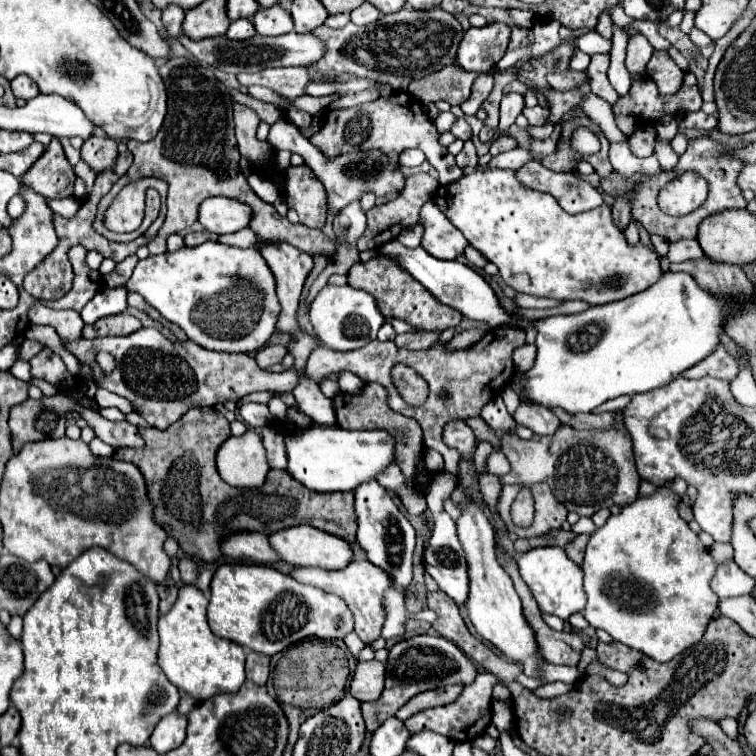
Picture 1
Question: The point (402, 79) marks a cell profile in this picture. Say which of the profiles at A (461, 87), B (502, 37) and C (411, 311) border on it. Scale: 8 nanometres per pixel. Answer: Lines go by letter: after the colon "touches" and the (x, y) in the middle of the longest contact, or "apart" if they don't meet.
A: touches (428, 75)
B: touches (458, 47)
C: apart

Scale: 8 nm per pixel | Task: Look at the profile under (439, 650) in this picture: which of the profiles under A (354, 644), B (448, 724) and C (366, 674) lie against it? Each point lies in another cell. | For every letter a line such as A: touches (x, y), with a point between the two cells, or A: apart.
A: apart
B: touches (472, 682)
C: touches (383, 688)

